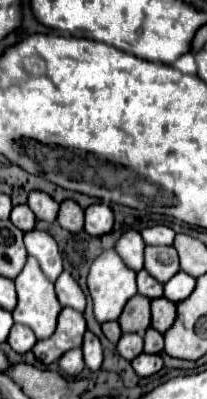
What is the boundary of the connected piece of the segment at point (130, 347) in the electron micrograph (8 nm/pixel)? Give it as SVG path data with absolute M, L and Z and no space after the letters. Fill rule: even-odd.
M124 334L122 340L116 344L116 348L126 360L134 360L136 356L140 356L144 352L144 336L142 334Z

